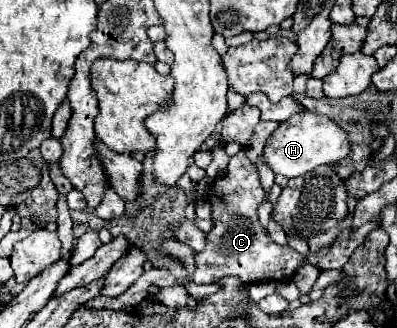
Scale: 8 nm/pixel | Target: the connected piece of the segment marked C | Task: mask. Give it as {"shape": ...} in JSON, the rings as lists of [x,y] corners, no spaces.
{"shape":[[[240,150],[236,156],[230,158],[226,174],[212,180],[208,190],[214,226],[208,232],[206,248],[196,254],[196,270],[192,274],[192,280],[196,284],[212,284],[224,276],[240,276],[246,284],[252,284],[256,280],[286,280],[292,278],[302,268],[302,264],[310,264],[320,270],[338,270],[348,262],[360,242],[364,242],[364,238],[380,226],[376,220],[364,222],[358,230],[352,230],[350,238],[336,238],[330,246],[318,248],[316,252],[308,250],[306,254],[300,254],[288,244],[276,244],[266,234],[258,220],[258,206],[264,200],[266,192],[258,182],[258,170],[246,158],[246,150]]]}

